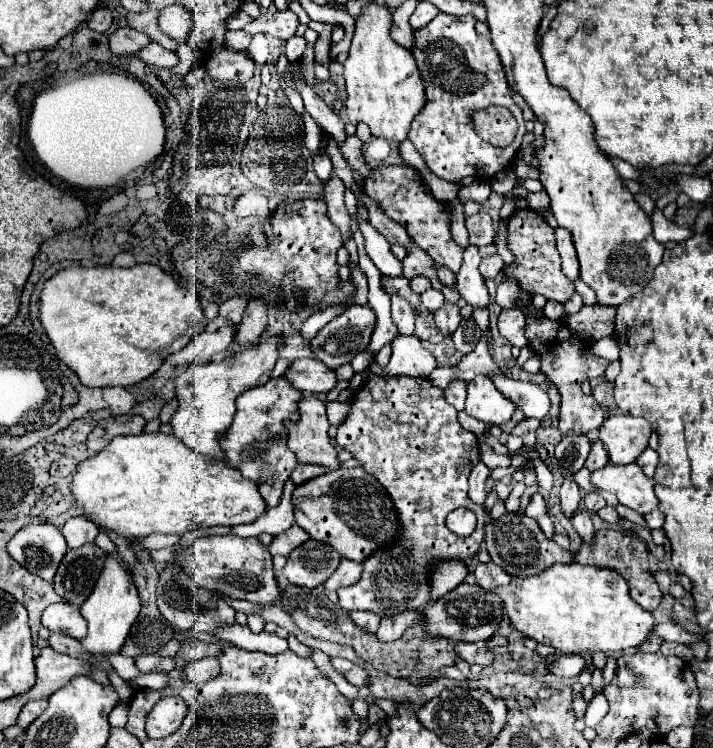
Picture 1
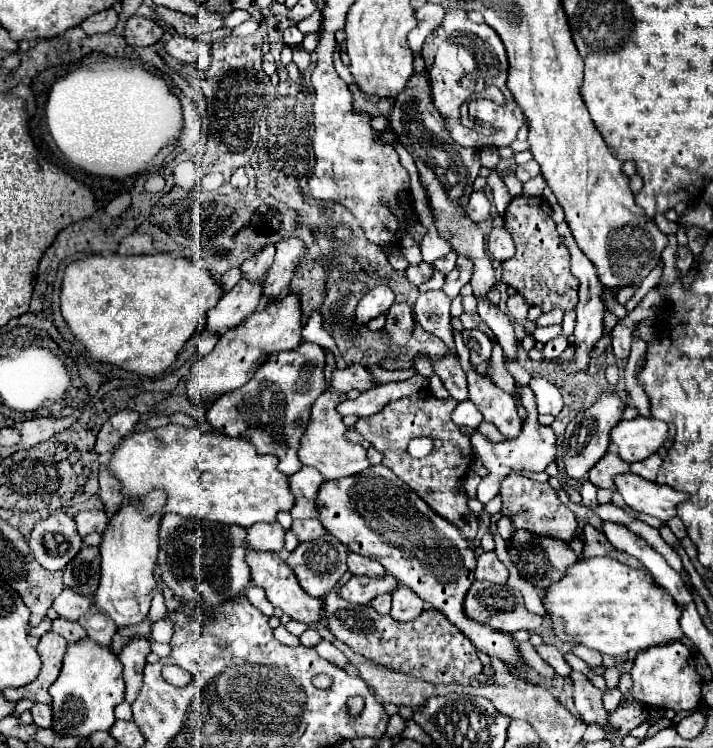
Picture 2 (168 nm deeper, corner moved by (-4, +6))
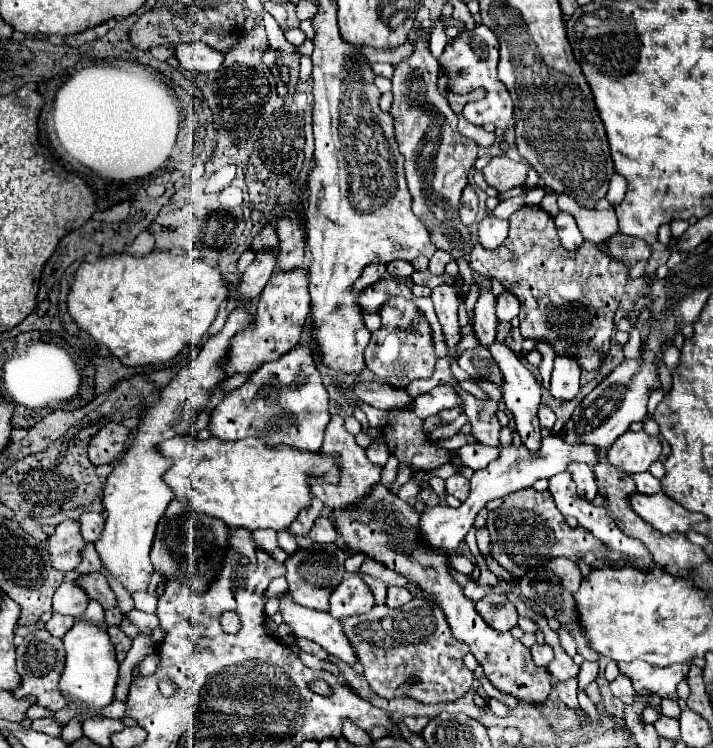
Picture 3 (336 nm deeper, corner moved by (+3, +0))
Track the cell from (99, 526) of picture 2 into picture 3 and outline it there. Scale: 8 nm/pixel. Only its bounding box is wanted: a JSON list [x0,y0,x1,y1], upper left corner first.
[81,512,105,542]

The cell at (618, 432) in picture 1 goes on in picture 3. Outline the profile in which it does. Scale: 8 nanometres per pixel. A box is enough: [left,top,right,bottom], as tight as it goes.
[607,432,661,474]

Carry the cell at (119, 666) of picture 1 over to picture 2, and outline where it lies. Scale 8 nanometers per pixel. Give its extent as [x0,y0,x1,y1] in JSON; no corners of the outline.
[52,588,92,622]

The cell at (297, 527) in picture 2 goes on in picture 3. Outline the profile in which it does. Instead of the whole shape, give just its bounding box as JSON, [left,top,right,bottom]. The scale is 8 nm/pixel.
[309,516,339,544]

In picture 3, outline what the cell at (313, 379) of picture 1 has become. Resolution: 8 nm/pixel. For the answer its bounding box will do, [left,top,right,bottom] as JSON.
[353,382,413,410]

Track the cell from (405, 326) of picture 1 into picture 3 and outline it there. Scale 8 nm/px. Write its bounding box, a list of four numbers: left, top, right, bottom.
[365,298,437,388]

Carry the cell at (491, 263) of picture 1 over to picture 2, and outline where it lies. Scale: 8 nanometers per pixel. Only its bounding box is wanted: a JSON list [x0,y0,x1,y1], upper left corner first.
[488,228,514,262]

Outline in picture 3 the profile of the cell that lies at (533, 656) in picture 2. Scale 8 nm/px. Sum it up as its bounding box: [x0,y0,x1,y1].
[555,678,581,710]

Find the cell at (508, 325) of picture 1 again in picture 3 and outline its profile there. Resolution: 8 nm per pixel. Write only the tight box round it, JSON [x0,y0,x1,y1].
[497,290,519,322]

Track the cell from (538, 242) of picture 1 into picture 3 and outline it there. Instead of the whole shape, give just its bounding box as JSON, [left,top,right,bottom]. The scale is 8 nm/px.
[469,206,629,372]

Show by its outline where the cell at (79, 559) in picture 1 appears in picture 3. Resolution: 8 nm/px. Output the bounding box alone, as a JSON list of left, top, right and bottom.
[77,572,117,610]

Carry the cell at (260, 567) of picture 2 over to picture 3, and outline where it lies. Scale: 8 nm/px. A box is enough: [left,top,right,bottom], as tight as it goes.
[281,594,357,666]

